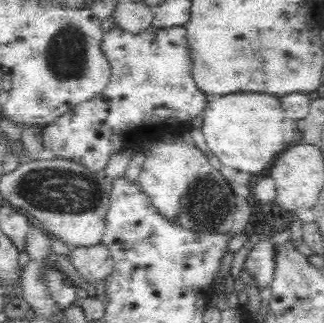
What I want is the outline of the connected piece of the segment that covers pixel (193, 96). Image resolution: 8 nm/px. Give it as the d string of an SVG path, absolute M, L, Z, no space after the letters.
M118 26L104 32L101 48L108 58L111 77L107 89L88 103L78 105L54 124L37 135L42 145L54 152L54 158L69 159L88 168L92 173L102 172L108 159L122 149L132 147L136 139L166 129L176 123L188 122L203 114L208 98L196 86L192 74L190 48L185 26L169 28L147 27L140 33L130 33Z

